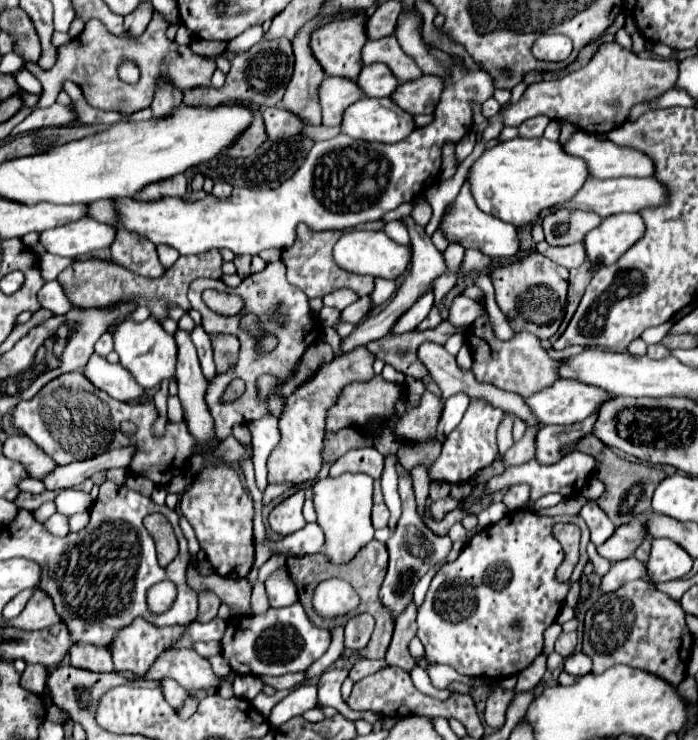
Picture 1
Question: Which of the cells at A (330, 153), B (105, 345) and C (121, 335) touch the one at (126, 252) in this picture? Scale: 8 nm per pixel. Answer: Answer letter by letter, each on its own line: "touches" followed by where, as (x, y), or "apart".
A: touches (139, 234)
B: apart
C: apart

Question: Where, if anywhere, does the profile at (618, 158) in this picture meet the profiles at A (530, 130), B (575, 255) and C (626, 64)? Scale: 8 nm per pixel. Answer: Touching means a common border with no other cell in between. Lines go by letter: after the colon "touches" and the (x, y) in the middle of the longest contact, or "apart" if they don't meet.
A: apart
B: apart
C: touches (587, 131)

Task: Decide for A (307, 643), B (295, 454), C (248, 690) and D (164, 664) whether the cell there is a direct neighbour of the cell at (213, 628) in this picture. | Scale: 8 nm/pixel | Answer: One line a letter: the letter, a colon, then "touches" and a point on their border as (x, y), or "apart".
A: touches (224, 631)
B: apart
C: apart
D: touches (182, 647)

